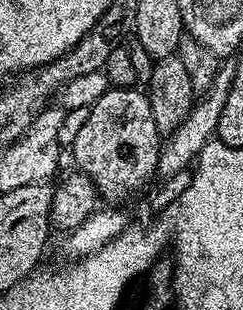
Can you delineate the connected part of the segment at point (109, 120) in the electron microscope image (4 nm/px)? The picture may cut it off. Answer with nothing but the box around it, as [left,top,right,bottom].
[70,87,162,205]

